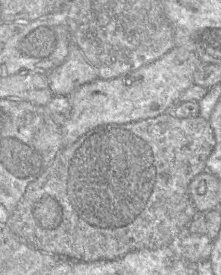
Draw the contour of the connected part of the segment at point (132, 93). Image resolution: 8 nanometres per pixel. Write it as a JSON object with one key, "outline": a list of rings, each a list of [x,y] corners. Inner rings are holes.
{"outline":[[[174,46],[159,59],[125,75],[114,79],[98,78],[80,86],[68,95],[71,115],[61,126],[63,148],[98,126],[139,121],[171,111],[180,95],[194,84],[193,75],[200,64],[197,54],[184,47]]]}

